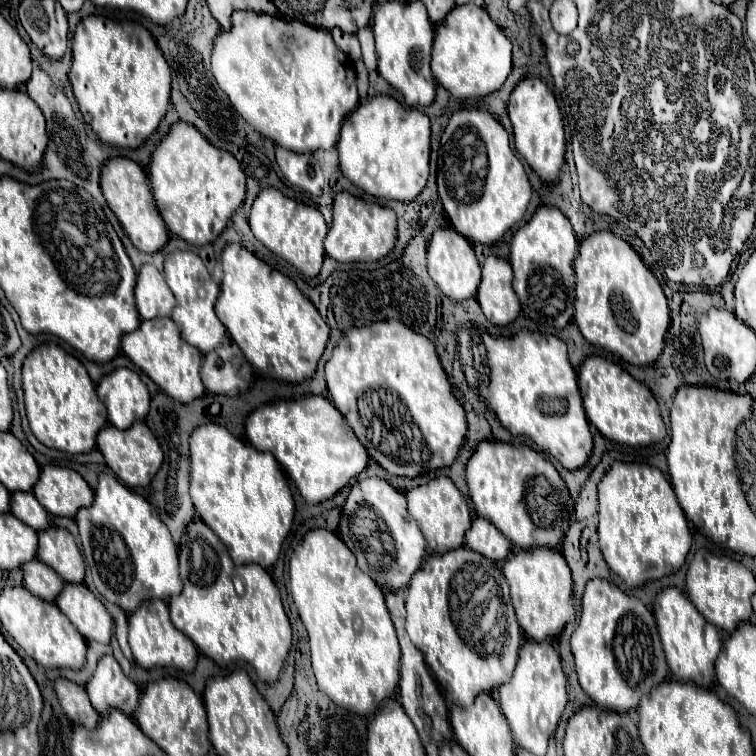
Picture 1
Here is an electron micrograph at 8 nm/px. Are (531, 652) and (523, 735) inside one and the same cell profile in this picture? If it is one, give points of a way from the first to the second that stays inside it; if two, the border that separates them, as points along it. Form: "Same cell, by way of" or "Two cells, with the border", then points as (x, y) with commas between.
Same cell, by way of (527, 656)

